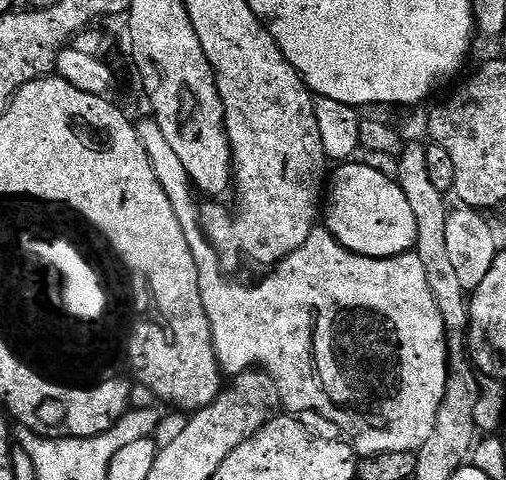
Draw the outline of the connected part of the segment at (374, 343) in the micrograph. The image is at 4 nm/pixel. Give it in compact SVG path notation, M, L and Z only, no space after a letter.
M146 118L145 121L140 121L137 124L137 133L139 142L143 142L143 150L147 150L147 158L151 158L151 166L155 166L155 178L159 178L159 184L166 191L167 198L171 198L175 218L179 218L179 226L183 226L183 234L191 246L191 254L195 258L195 270L199 270L199 295L203 297L203 310L207 310L207 322L211 322L211 338L222 373L226 377L232 378L253 369L263 369L275 382L280 407L286 413L314 412L315 415L330 420L339 431L346 432L346 434L341 434L351 441L358 457L374 456L384 452L416 452L421 448L423 442L427 442L427 438L431 438L431 430L435 430L435 414L439 414L439 406L443 402L443 394L447 386L449 354L445 323L439 314L439 306L435 306L435 298L431 298L431 286L427 286L427 270L423 270L423 262L419 262L416 251L405 252L401 256L392 256L382 260L367 258L347 250L324 226L318 226L313 229L307 242L303 242L303 246L299 246L299 250L295 250L287 259L276 265L270 271L273 273L258 288L244 288L241 284L229 284L228 278L225 277L226 269L217 257L217 251L209 243L209 237L205 235L203 212L199 204L197 208L199 196L183 166L183 161L177 157L175 149L168 144L167 138L164 136L163 130L159 130L156 120Z

